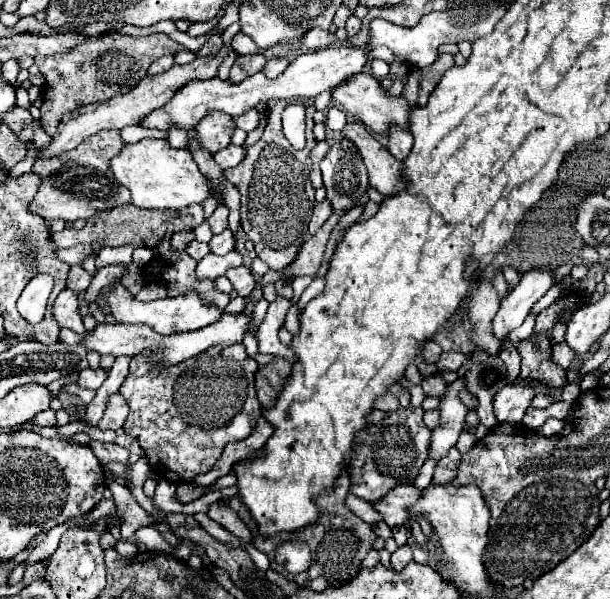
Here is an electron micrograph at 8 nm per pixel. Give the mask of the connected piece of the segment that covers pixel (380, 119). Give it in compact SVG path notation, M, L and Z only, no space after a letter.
M358 73L358 75L352 75L350 79L346 79L346 83L338 85L336 89L332 89L332 101L336 105L342 105L342 109L354 117L358 117L364 125L368 125L374 133L382 133L386 135L388 133L388 127L392 123L396 125L402 125L402 127L408 127L408 113L410 113L410 107L408 103L402 99L402 97L390 97L378 83L378 79L374 79L372 75L366 75L366 73Z

